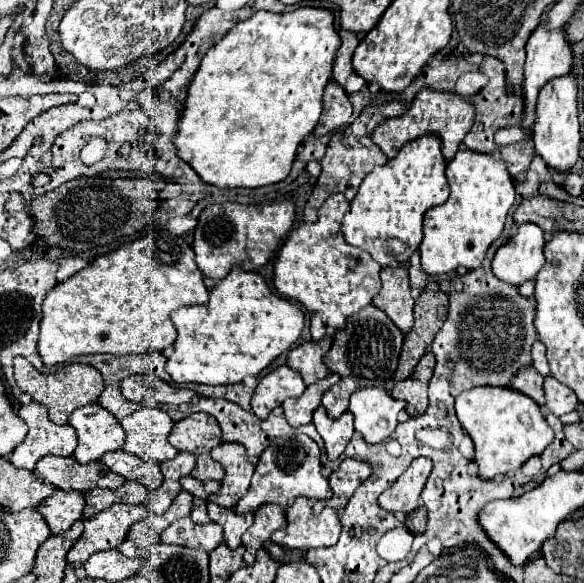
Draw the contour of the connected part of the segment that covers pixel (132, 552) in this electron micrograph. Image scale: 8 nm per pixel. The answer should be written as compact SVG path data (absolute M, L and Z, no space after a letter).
M150 514L148 518L136 522L128 530L128 534L122 540L122 544L118 546L118 550L124 556L128 556L128 558L138 558L140 560L140 566L142 566L144 556L148 552L150 554L152 548L154 548L154 544L160 542L160 534L162 534L162 530L168 524L170 524L170 520L166 516L154 516L154 514Z

